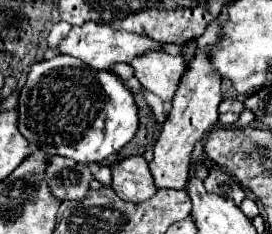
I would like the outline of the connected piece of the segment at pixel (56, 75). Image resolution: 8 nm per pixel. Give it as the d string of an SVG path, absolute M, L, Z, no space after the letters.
M55 54L53 58L47 58L31 66L27 74L27 82L19 92L17 108L19 108L17 128L31 144L35 144L45 154L65 156L79 164L105 160L107 156L123 148L133 138L139 126L139 114L137 114L133 96L115 74L107 70L87 68L81 60L73 56L63 56L63 54Z

